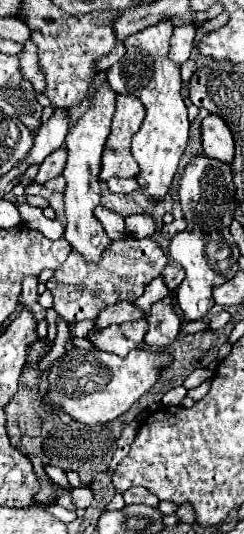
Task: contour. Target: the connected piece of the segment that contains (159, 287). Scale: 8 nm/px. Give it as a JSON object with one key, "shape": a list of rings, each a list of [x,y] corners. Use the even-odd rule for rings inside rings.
{"shape":[[[161,277],[153,279],[153,281],[145,287],[145,293],[135,301],[135,305],[137,305],[139,309],[145,309],[145,313],[149,313],[149,309],[151,309],[151,305],[153,305],[155,301],[163,299],[165,295],[169,295],[169,289],[167,289],[167,291],[165,291],[165,289],[167,289],[167,287],[165,287],[165,283],[163,283]]]}

